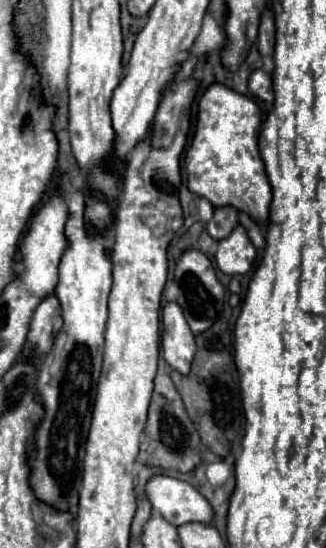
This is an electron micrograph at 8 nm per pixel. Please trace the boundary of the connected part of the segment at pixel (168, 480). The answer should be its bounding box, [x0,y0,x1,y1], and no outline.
[145,474,213,526]

